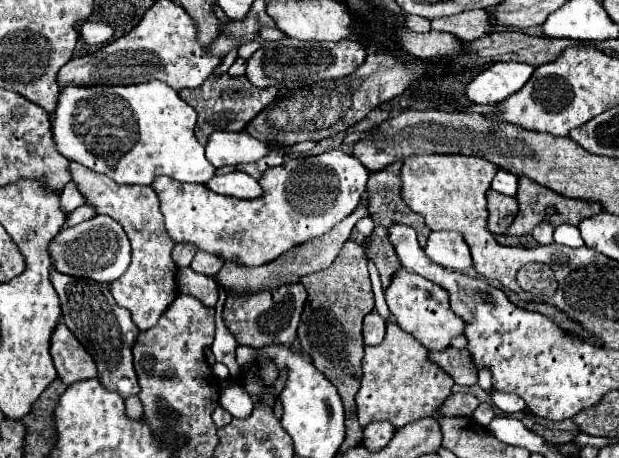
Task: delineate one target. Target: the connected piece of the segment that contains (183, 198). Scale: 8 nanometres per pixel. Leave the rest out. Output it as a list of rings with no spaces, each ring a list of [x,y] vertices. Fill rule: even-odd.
[[[330,150],[268,168],[258,182],[262,196],[254,200],[220,196],[204,184],[182,184],[168,176],[158,176],[152,188],[158,194],[166,232],[172,240],[192,244],[202,252],[220,256],[224,262],[258,268],[276,260],[292,246],[330,232],[350,216],[366,190],[368,170],[356,156]]]

